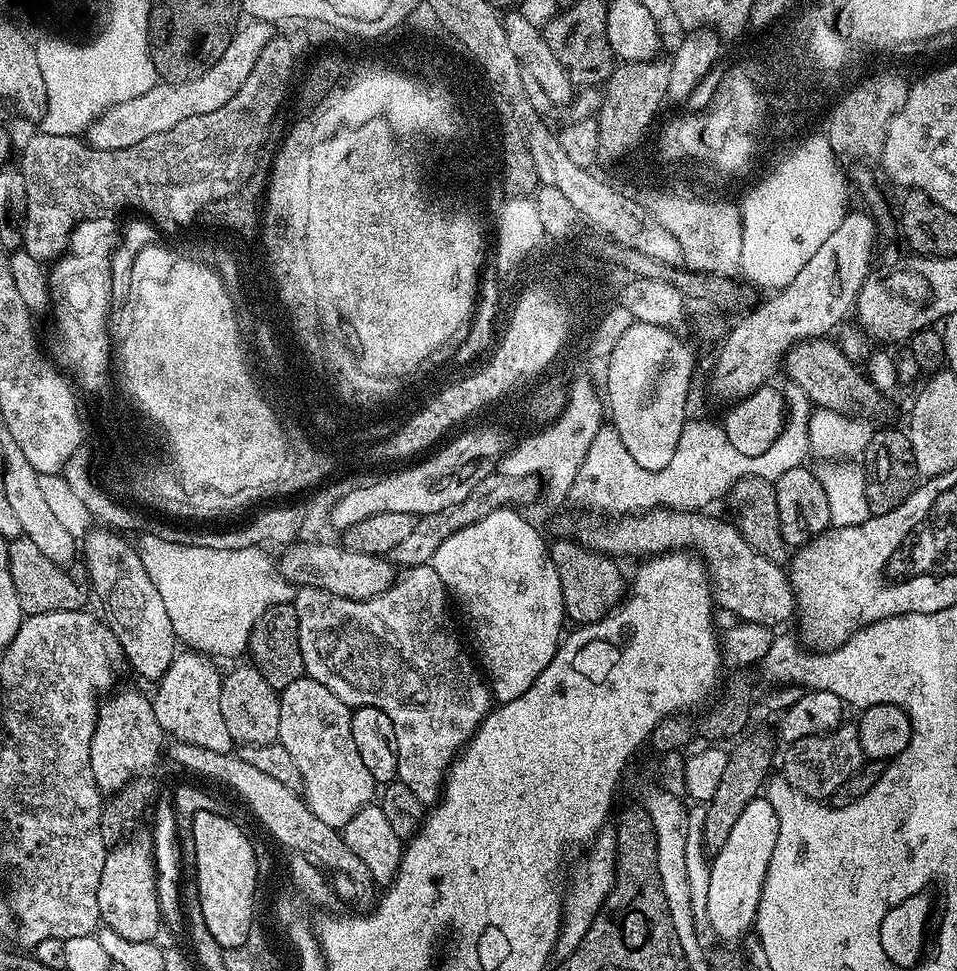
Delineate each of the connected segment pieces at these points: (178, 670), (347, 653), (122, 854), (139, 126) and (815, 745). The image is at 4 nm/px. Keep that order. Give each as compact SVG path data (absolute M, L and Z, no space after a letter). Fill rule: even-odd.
M181 651L172 659L166 674L155 685L156 693L151 693L150 699L154 718L158 718L158 726L173 741L202 746L202 750L228 754L233 751L234 741L226 727L226 718L222 718L222 672L212 664L215 663L199 652Z
M431 563L419 564L403 569L385 592L369 600L342 598L321 588L300 588L294 603L306 675L322 682L330 694L342 698L349 708L374 706L394 722L394 734L398 738L398 780L405 783L423 805L435 805L441 799L452 761L494 707L481 669L471 655L464 653L459 638L448 625L450 597L444 591L442 578L438 578Z
M148 834L135 836L113 843L107 849L102 879L98 881L100 924L114 930L114 934L122 934L122 938L130 938L130 942L152 942L162 932L152 838Z
M249 19L244 23L233 32L230 46L222 50L222 58L218 58L218 62L206 70L206 74L198 74L198 78L190 78L190 82L181 84L157 82L139 98L118 102L118 106L110 106L101 116L94 118L86 133L87 145L98 150L122 150L138 146L138 142L145 141L152 134L174 130L174 126L186 118L198 114L214 114L214 110L226 106L226 102L230 102L230 98L242 90L242 82L250 78L250 70L254 70L258 54L266 50L266 42L270 42L274 35L273 21Z
M842 722L835 732L795 737L791 743L784 752L784 761L781 762L779 771L795 792L809 796L811 800L827 801L834 790L838 790L838 786L842 786L842 782L846 782L846 778L850 778L850 774L860 769L866 760L856 724L852 722Z

